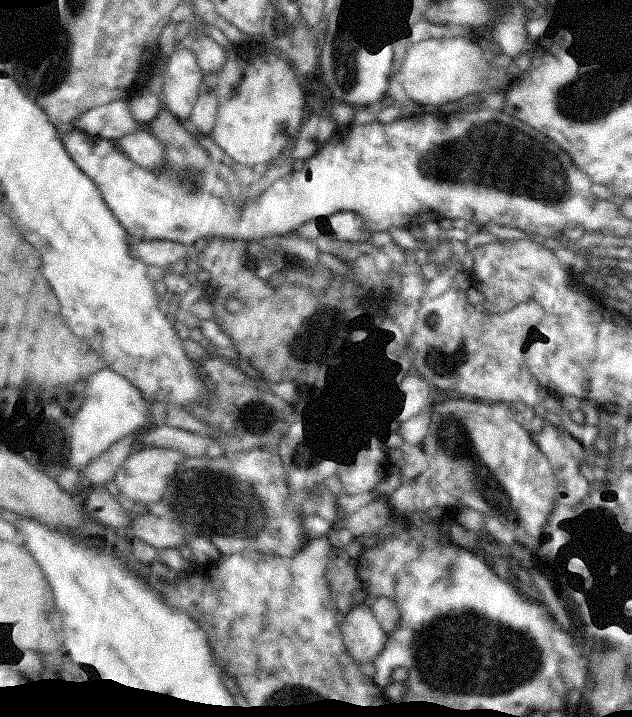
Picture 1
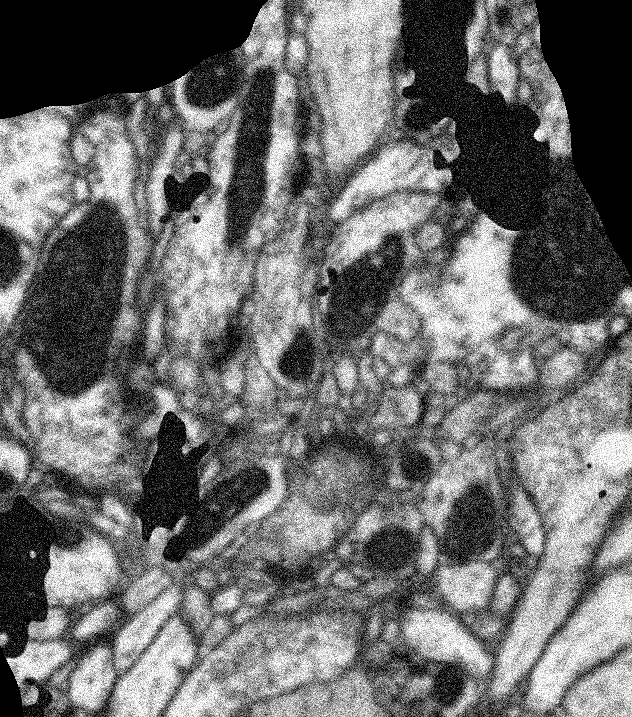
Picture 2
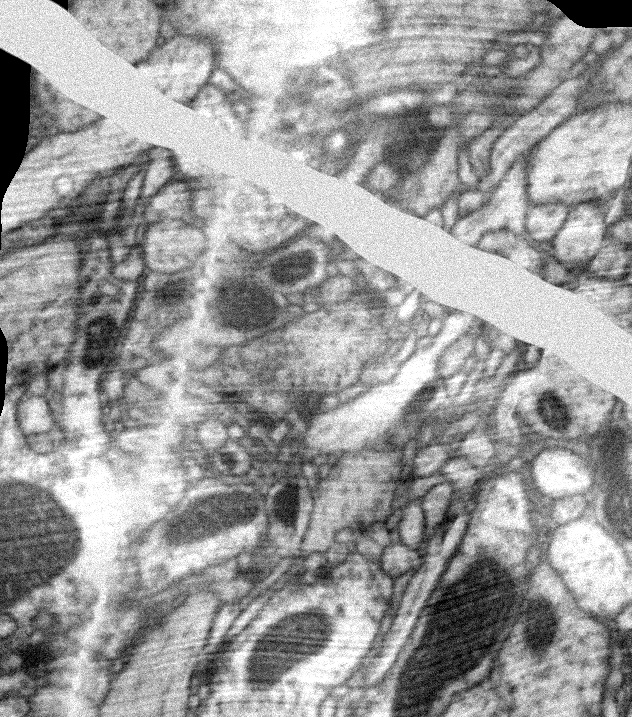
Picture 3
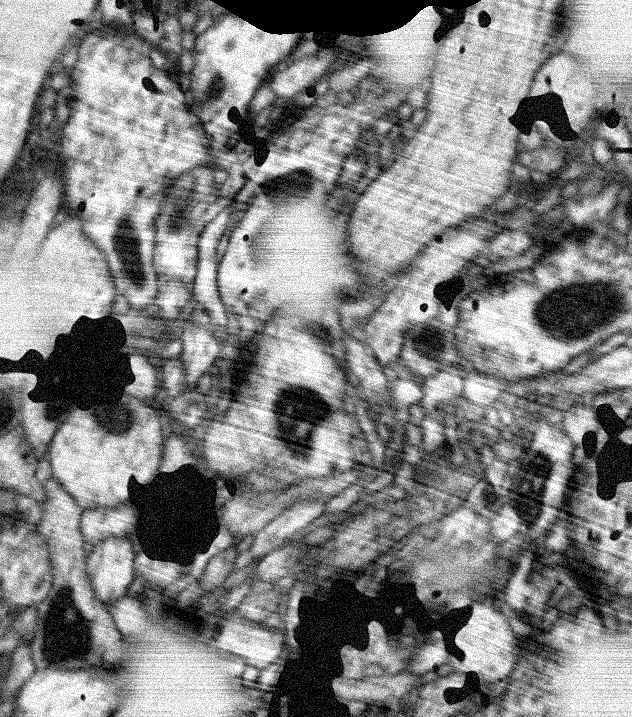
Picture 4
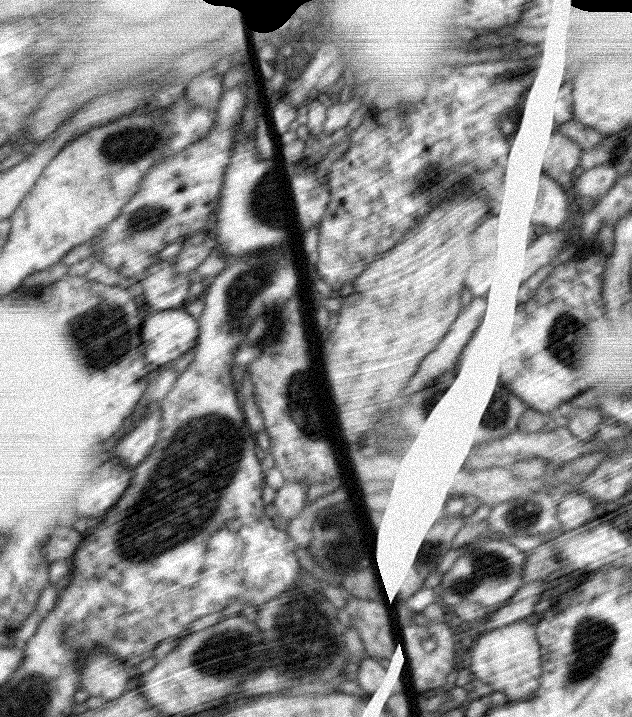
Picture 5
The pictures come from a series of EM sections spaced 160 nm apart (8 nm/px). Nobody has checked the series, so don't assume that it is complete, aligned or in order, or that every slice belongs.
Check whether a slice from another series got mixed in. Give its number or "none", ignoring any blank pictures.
none

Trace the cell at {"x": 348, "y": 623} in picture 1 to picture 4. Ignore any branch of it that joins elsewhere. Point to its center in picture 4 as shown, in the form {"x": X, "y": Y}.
{"x": 580, "y": 424}

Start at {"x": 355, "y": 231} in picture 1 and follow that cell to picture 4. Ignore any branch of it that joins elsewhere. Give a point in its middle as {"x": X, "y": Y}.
{"x": 206, "y": 292}

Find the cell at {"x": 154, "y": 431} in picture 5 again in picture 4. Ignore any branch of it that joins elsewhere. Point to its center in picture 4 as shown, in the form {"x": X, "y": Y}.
{"x": 96, "y": 525}

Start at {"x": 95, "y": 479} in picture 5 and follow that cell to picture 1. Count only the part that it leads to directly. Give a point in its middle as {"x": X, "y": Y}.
{"x": 111, "y": 122}

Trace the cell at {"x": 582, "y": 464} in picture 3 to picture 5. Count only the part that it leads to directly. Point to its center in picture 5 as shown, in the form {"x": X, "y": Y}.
{"x": 169, "y": 335}

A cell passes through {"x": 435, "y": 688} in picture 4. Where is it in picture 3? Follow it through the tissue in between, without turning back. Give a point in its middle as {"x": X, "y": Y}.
{"x": 172, "y": 200}

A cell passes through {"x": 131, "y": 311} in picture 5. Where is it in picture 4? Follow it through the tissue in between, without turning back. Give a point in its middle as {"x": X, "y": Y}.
{"x": 107, "y": 450}

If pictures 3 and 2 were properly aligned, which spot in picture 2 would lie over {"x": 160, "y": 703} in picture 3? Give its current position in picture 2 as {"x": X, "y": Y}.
{"x": 341, "y": 124}

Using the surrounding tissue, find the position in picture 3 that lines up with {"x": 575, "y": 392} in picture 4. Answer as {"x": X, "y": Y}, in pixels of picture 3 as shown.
{"x": 46, "y": 439}

